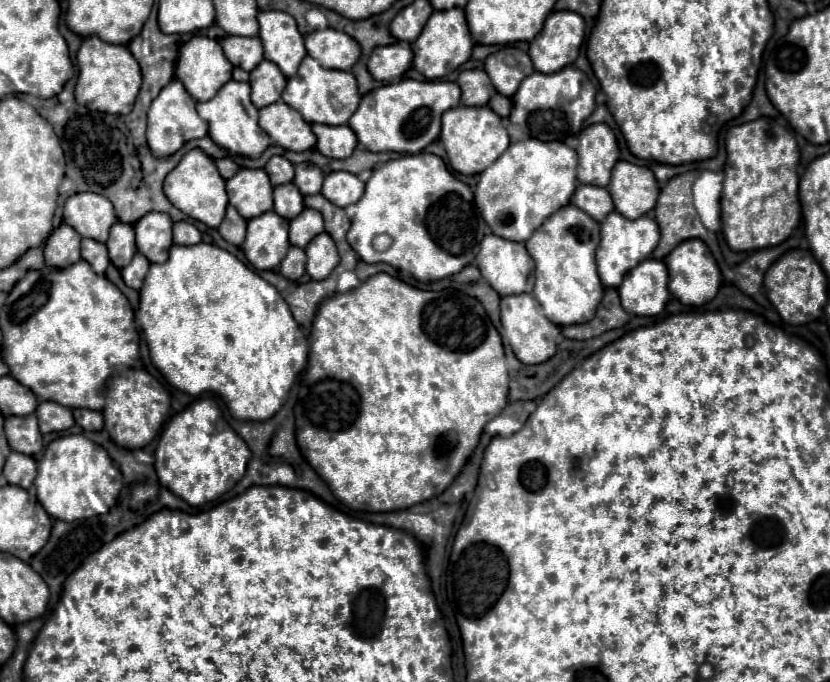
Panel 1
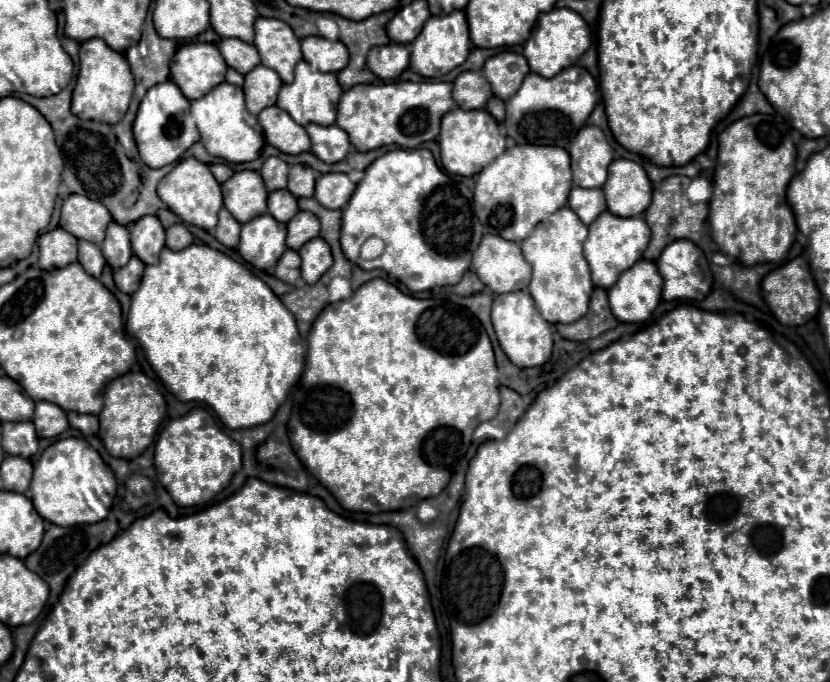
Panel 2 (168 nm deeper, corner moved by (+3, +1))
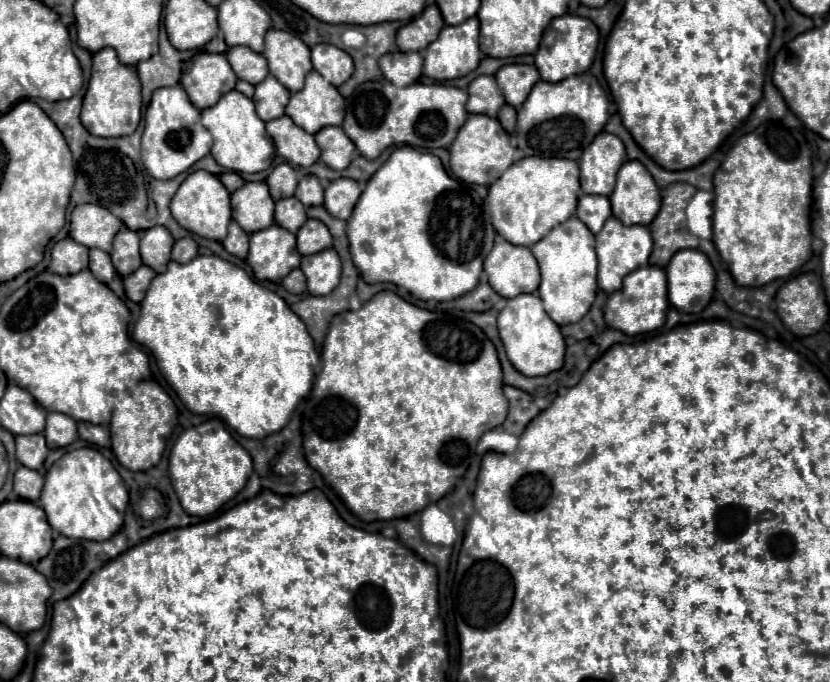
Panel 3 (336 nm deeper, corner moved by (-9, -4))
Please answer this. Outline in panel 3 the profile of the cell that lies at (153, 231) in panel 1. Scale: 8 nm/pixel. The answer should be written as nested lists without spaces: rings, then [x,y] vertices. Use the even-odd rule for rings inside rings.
[[[154,226],[150,230],[142,232],[140,240],[140,256],[146,266],[150,266],[154,272],[164,272],[170,262],[170,252],[174,246],[174,238],[164,226]]]

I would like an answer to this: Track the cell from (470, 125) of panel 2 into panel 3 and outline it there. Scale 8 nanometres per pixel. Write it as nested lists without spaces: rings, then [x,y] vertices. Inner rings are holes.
[[[468,116],[464,126],[458,130],[456,140],[450,146],[450,170],[456,178],[468,184],[490,186],[500,174],[514,162],[514,146],[510,144],[508,132],[496,118],[490,116]]]

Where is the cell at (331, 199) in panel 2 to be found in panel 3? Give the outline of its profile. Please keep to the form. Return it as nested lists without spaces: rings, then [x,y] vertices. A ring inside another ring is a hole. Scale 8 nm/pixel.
[[[338,178],[338,180],[330,182],[330,186],[324,192],[324,198],[326,198],[324,208],[328,208],[328,212],[332,212],[332,216],[336,216],[340,220],[348,220],[360,194],[362,194],[362,188],[356,180]]]

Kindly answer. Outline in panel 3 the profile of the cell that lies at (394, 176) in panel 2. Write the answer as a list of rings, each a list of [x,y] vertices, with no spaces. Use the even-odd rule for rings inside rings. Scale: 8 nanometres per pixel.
[[[402,146],[368,180],[352,216],[348,218],[348,240],[354,266],[368,284],[392,282],[406,288],[418,300],[454,300],[476,288],[482,272],[482,210],[472,200],[472,188],[450,178],[434,154]]]

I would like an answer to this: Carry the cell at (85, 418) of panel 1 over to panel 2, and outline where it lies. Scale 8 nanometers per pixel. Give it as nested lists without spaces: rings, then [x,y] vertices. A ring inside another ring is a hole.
[[[68,413],[70,427],[82,431],[84,437],[98,433],[98,417],[96,415],[80,415],[80,413]]]

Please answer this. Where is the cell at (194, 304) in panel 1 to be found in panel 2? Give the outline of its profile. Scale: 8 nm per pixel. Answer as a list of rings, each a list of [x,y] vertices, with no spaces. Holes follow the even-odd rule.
[[[188,245],[182,251],[164,247],[160,263],[144,269],[142,283],[132,295],[126,333],[140,343],[148,363],[172,395],[180,401],[208,403],[228,429],[268,423],[300,379],[306,359],[296,319],[272,289],[244,265],[208,245]]]

